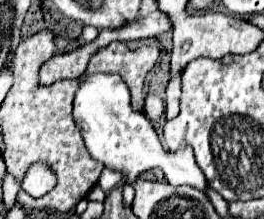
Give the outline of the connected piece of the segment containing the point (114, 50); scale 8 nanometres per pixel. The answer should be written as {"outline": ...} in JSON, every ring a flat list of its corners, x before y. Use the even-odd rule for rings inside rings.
{"outline":[[113,41,111,45,107,45,91,55,89,65,81,77,89,77,95,73,121,75,131,91,131,105,135,107,135,111,143,111,145,97,147,97,147,93,143,91,145,77,147,77,149,69,153,69,153,65,157,63,157,57,159,57,157,47,129,49,121,41]]}

